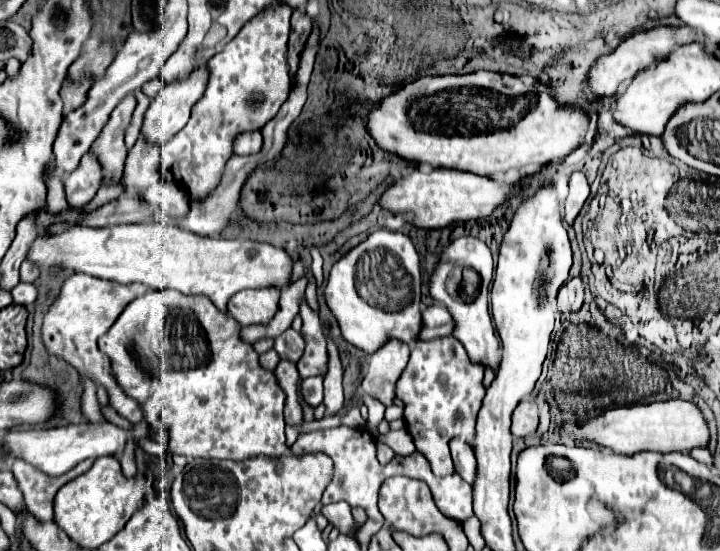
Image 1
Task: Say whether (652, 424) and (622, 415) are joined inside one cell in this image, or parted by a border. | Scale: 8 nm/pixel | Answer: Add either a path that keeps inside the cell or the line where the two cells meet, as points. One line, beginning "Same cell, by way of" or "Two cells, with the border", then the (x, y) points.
Same cell, by way of (636, 429)

